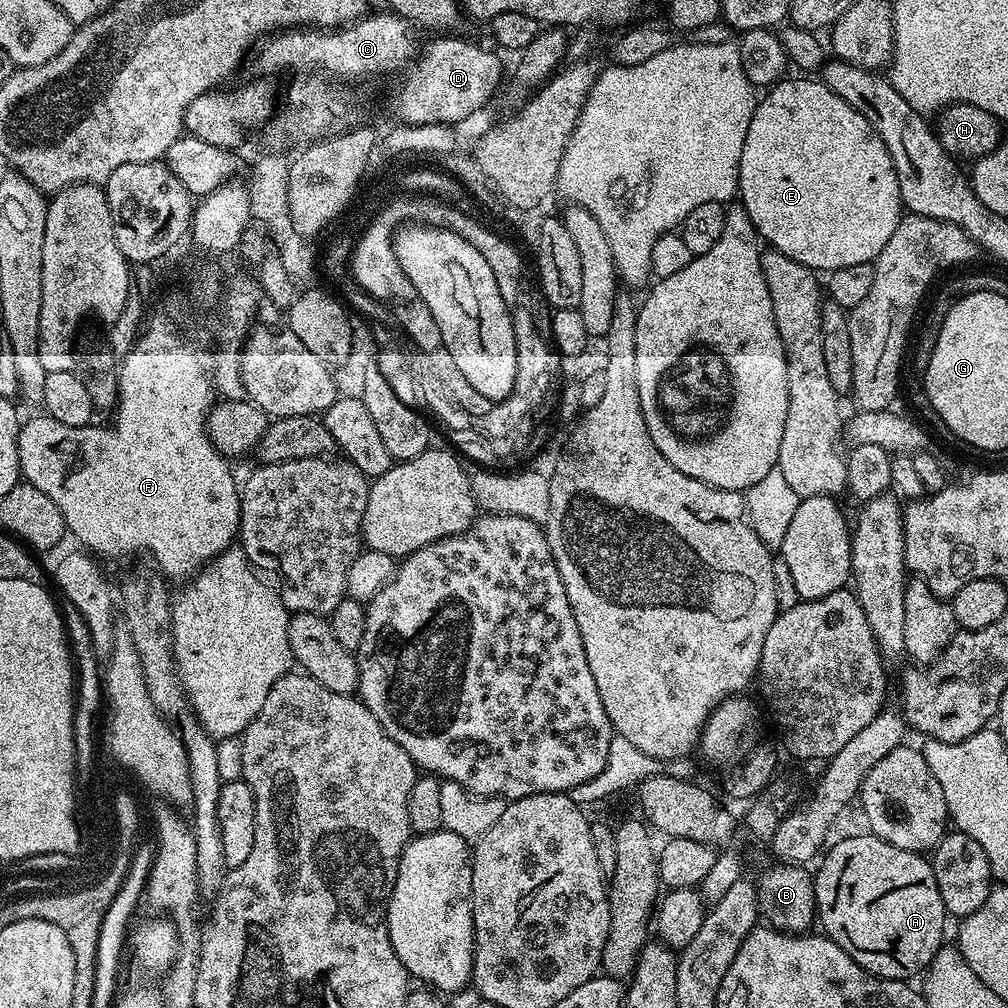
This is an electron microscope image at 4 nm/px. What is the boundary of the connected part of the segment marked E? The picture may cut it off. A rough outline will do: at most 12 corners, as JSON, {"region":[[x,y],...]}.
{"region":[[816,78],[765,91],[739,203],[817,274],[900,225],[882,138]]}

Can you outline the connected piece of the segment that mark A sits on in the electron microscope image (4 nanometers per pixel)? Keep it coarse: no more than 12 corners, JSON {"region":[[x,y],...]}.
{"region":[[873,834],[814,872],[818,924],[908,982],[945,943],[931,863]]}

